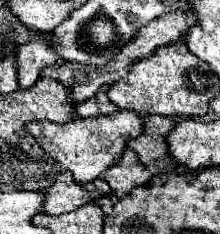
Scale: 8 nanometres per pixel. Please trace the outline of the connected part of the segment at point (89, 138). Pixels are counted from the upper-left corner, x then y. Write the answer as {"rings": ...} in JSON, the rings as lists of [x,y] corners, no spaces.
{"rings":[[[118,110],[96,118],[78,116],[66,124],[36,120],[26,126],[26,132],[60,164],[60,170],[72,172],[76,184],[86,184],[100,178],[114,162],[118,162],[130,138],[142,134],[142,116],[130,110]]]}

